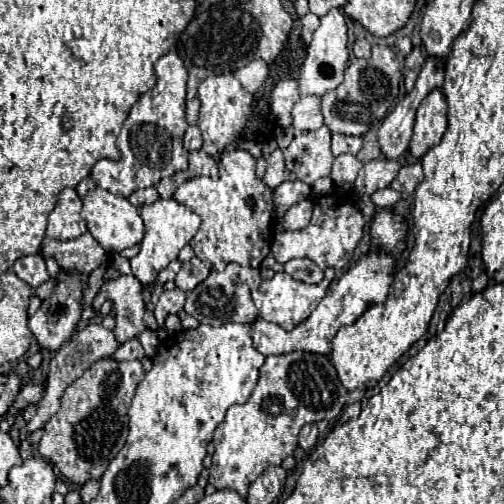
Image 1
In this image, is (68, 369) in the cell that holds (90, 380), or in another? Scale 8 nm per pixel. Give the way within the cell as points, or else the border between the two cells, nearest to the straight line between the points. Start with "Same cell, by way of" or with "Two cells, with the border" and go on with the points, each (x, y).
Two cells, with the border (44, 430), (48, 420), (51, 420), (51, 417), (59, 410), (60, 398), (63, 396), (65, 389), (83, 375), (95, 361), (103, 357), (113, 356)

